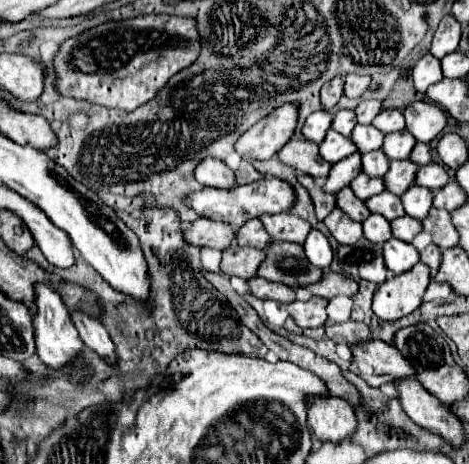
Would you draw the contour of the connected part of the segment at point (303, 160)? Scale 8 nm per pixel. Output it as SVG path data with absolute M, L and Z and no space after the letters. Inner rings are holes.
M291 137L277 153L277 157L285 165L303 171L315 179L325 179L329 175L331 165L319 155L319 145L313 145L313 141L305 141L303 137Z

